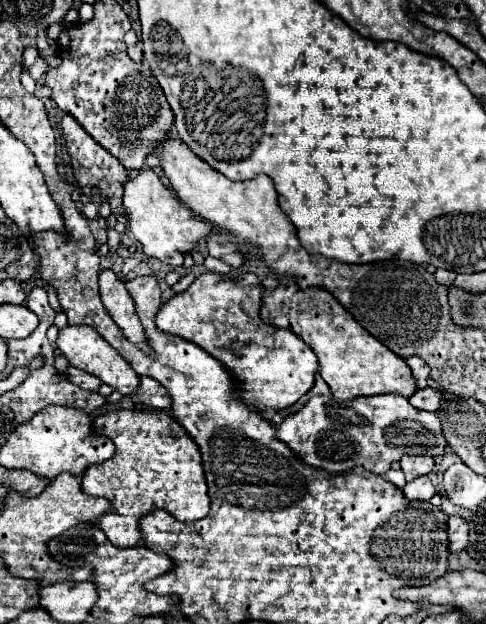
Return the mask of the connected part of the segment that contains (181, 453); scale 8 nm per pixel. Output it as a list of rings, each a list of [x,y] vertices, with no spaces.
[[[119,409],[119,411],[95,417],[93,431],[103,437],[109,437],[115,443],[117,451],[109,461],[89,467],[81,479],[81,487],[83,487],[83,493],[103,497],[111,503],[109,513],[99,517],[95,521],[95,525],[101,527],[101,531],[107,535],[107,539],[115,547],[127,549],[127,547],[141,545],[139,519],[155,509],[165,509],[177,521],[197,521],[207,515],[209,495],[207,495],[207,483],[205,483],[205,475],[203,475],[199,447],[195,447],[195,441],[187,435],[187,431],[183,431],[183,427],[175,421],[175,417],[169,411],[125,411],[125,409]]]

